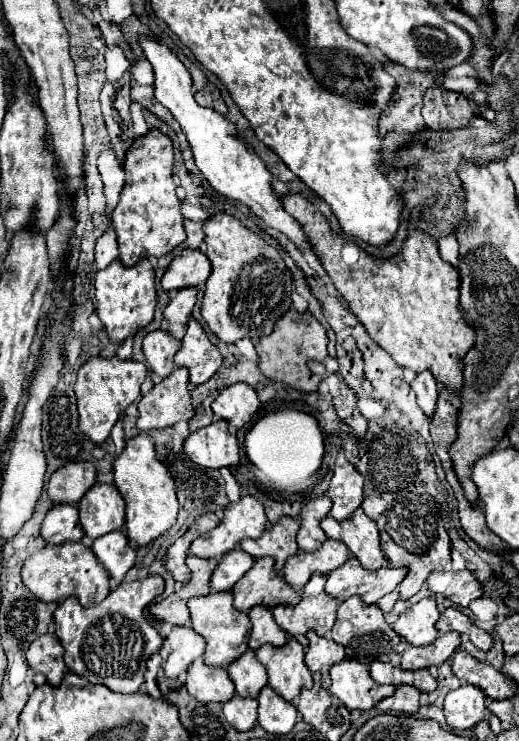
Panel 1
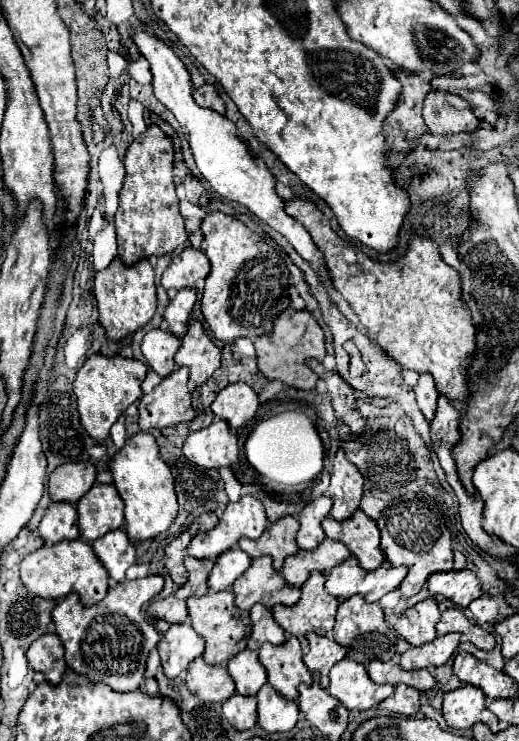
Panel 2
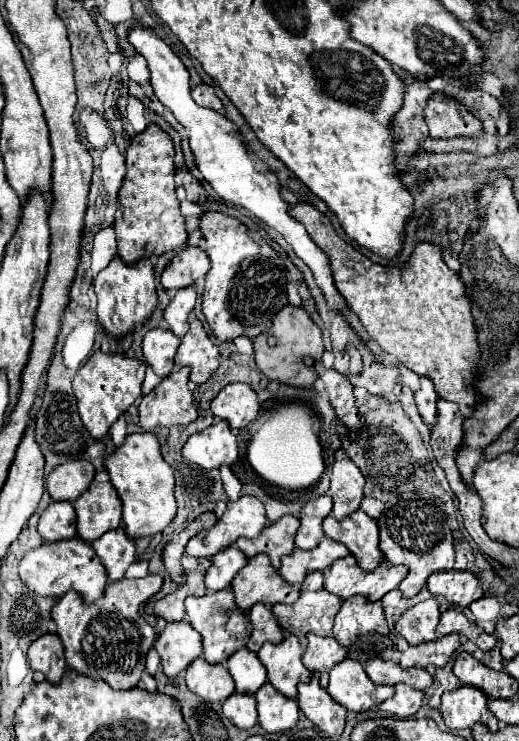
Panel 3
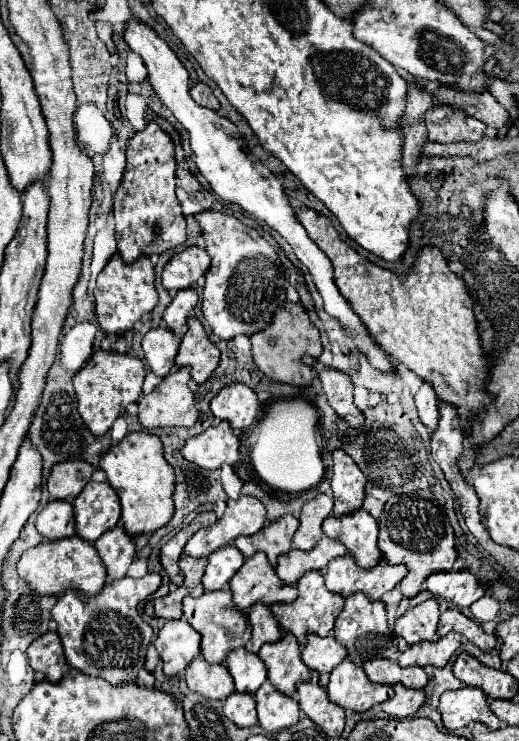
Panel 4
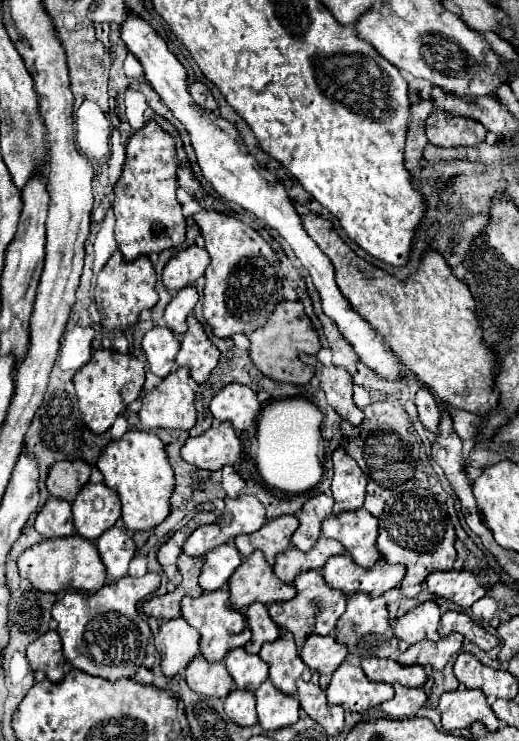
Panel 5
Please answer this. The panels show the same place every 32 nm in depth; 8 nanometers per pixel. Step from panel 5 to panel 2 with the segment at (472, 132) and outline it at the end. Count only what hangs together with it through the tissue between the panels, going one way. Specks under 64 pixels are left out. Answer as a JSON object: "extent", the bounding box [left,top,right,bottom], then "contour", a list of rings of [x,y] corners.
{"extent":[424,92,478,134],"contour":[[[430,92],[424,100],[424,120],[432,134],[476,132],[478,118],[472,114],[466,100],[448,92]]]}

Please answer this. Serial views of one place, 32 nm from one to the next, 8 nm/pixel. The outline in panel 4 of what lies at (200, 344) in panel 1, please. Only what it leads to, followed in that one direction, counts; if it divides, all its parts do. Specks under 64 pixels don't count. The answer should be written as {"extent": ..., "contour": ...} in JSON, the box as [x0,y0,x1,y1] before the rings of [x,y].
{"extent":[176,316,220,384],"contour":[[[196,316],[188,318],[188,332],[180,342],[176,354],[178,366],[190,366],[190,376],[194,382],[202,384],[210,378],[220,362],[220,350],[208,340],[204,326]]]}

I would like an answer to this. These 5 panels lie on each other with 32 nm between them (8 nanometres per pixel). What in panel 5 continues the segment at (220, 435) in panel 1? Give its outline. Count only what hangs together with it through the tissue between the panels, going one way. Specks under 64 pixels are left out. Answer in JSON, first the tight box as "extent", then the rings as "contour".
{"extent":[182,422,242,470],"contour":[[[220,422],[218,428],[208,428],[196,438],[188,438],[182,446],[182,460],[202,468],[220,470],[224,464],[234,464],[242,454],[240,440],[228,422]]]}

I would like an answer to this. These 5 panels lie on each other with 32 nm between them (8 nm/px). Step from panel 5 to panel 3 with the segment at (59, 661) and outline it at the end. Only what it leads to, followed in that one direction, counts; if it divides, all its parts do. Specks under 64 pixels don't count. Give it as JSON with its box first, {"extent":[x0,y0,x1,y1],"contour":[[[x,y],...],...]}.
{"extent":[28,634,66,682],"contour":[[[44,634],[38,640],[34,640],[28,648],[28,660],[32,670],[42,672],[48,682],[60,682],[66,670],[66,660],[64,646],[58,634]]]}

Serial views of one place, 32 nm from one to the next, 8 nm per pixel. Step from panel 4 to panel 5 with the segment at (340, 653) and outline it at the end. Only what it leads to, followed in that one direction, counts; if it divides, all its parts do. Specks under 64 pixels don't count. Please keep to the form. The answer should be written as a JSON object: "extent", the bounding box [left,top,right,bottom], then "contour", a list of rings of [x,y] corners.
{"extent":[300,634,348,690],"contour":[[[310,634],[300,650],[300,658],[306,666],[320,672],[320,686],[326,690],[334,670],[344,662],[348,650],[332,636]]]}

